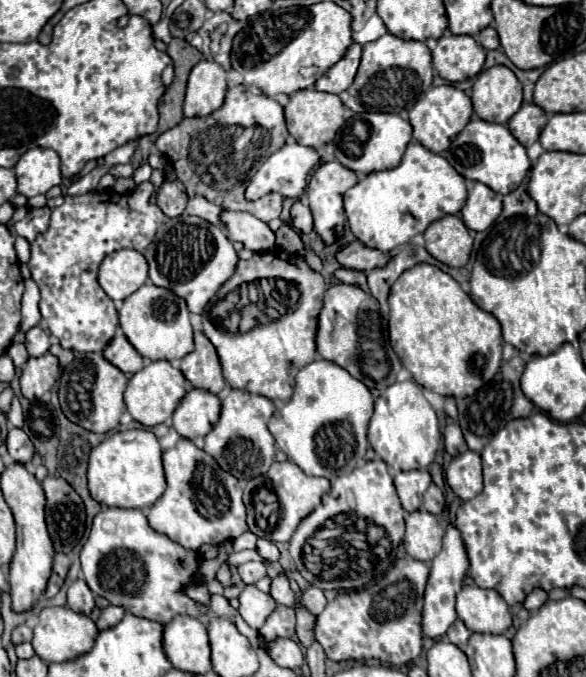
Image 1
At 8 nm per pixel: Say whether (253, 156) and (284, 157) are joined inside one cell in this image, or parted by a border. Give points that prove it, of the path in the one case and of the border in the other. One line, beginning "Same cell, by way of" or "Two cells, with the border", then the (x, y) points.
Two cells, with the border (254, 171), (259, 169), (267, 161), (267, 158), (270, 158), (279, 148), (282, 148), (290, 137)

